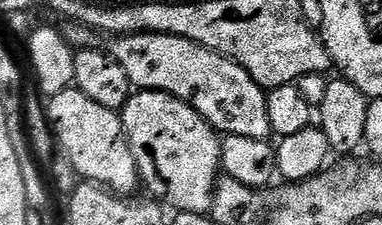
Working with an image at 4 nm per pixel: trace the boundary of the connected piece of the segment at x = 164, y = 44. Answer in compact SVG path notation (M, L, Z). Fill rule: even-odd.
M118 35L107 44L109 55L118 61L130 77L133 88L141 91L165 91L190 105L217 133L268 139L272 135L268 96L242 65L225 55L214 53L186 37L155 35Z

